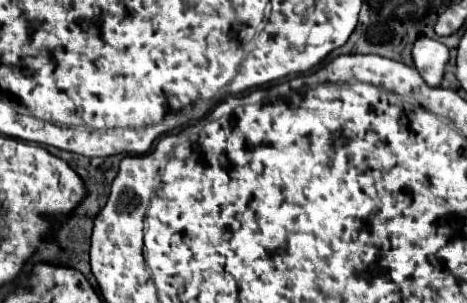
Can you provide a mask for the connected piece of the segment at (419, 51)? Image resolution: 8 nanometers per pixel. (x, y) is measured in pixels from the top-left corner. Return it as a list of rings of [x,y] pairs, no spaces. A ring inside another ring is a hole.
[[[424,37],[414,43],[412,55],[414,55],[414,67],[418,69],[422,79],[430,87],[440,87],[446,73],[446,65],[450,61],[448,47],[442,45],[440,41]]]

